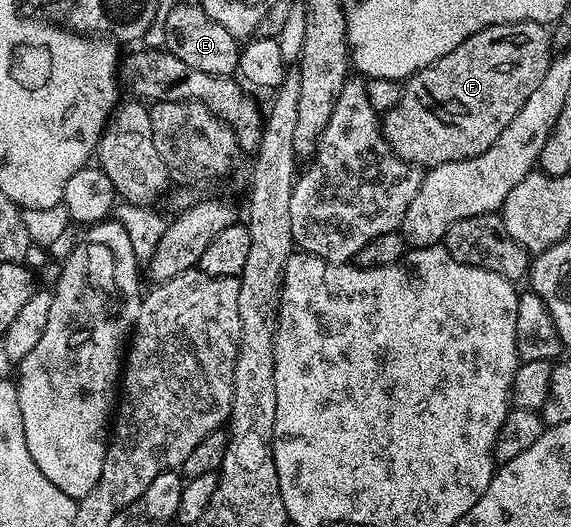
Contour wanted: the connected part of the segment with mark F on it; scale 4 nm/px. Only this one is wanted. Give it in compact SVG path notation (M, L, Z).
M514 21L485 27L477 31L477 35L469 35L465 43L453 47L449 55L441 55L441 59L402 82L403 90L397 107L382 114L383 137L398 157L424 170L441 163L473 159L497 143L501 131L513 123L529 95L541 87L541 79L545 79L545 71L549 71L552 56L553 33L548 26L536 21Z

